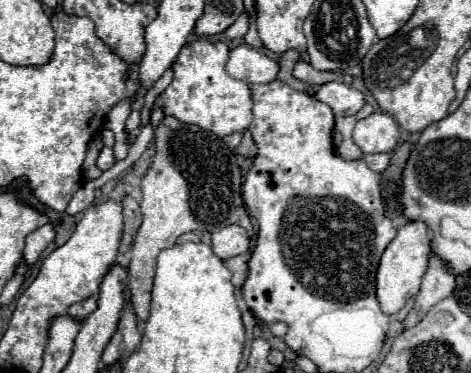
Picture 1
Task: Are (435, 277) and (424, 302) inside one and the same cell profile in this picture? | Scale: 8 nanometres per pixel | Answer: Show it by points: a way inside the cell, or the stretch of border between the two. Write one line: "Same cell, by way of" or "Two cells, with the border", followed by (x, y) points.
Same cell, by way of (426, 289)

